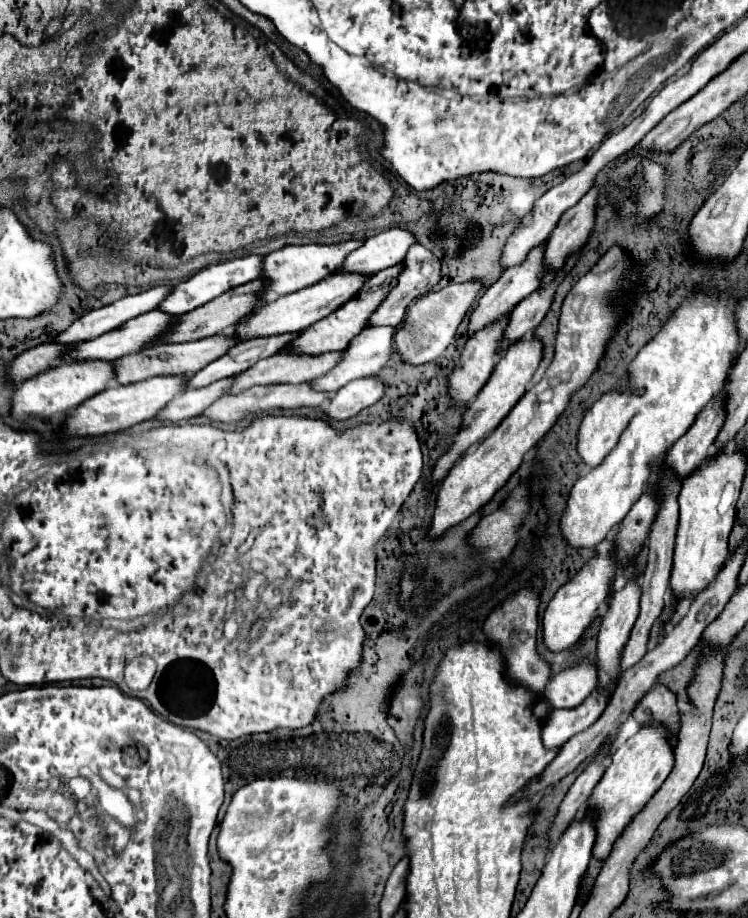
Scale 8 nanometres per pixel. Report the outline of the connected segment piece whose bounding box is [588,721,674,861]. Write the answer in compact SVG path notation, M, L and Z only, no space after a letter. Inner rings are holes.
M652 721L642 725L640 731L622 743L612 755L612 763L602 775L600 783L594 787L594 793L588 805L598 805L602 809L602 817L598 817L598 845L594 845L594 855L604 861L606 853L610 853L610 845L614 845L614 837L622 833L622 825L646 805L646 801L660 789L674 767L674 747L670 743L670 729L660 721Z

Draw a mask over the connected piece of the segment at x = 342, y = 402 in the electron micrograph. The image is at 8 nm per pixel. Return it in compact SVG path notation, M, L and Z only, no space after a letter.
M376 377L354 379L348 385L340 387L336 395L322 407L326 419L346 421L360 413L362 409L376 403L384 393L384 385Z

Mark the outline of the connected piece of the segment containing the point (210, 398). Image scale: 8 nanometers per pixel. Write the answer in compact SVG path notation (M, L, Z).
M222 379L222 381L210 383L202 389L188 389L184 393L180 393L178 397L174 397L170 401L170 405L160 409L154 419L164 421L164 423L176 423L176 421L182 421L182 419L196 417L208 405L212 405L214 401L218 401L222 397L222 389L226 389L226 385L230 385L230 381Z

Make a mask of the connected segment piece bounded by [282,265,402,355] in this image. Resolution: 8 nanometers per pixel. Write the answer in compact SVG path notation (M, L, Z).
M394 265L390 269L382 269L376 275L372 275L350 301L340 305L332 315L312 323L306 329L302 329L298 333L298 337L294 337L282 351L290 351L290 353L296 353L296 355L322 355L322 353L328 353L328 351L346 349L346 345L352 341L352 337L356 337L362 329L368 327L366 317L370 317L370 313L374 313L374 309L378 309L378 301L382 301L382 297L386 297L386 293L388 293L390 285L394 285L394 281L398 277L398 269L402 269L402 267Z

